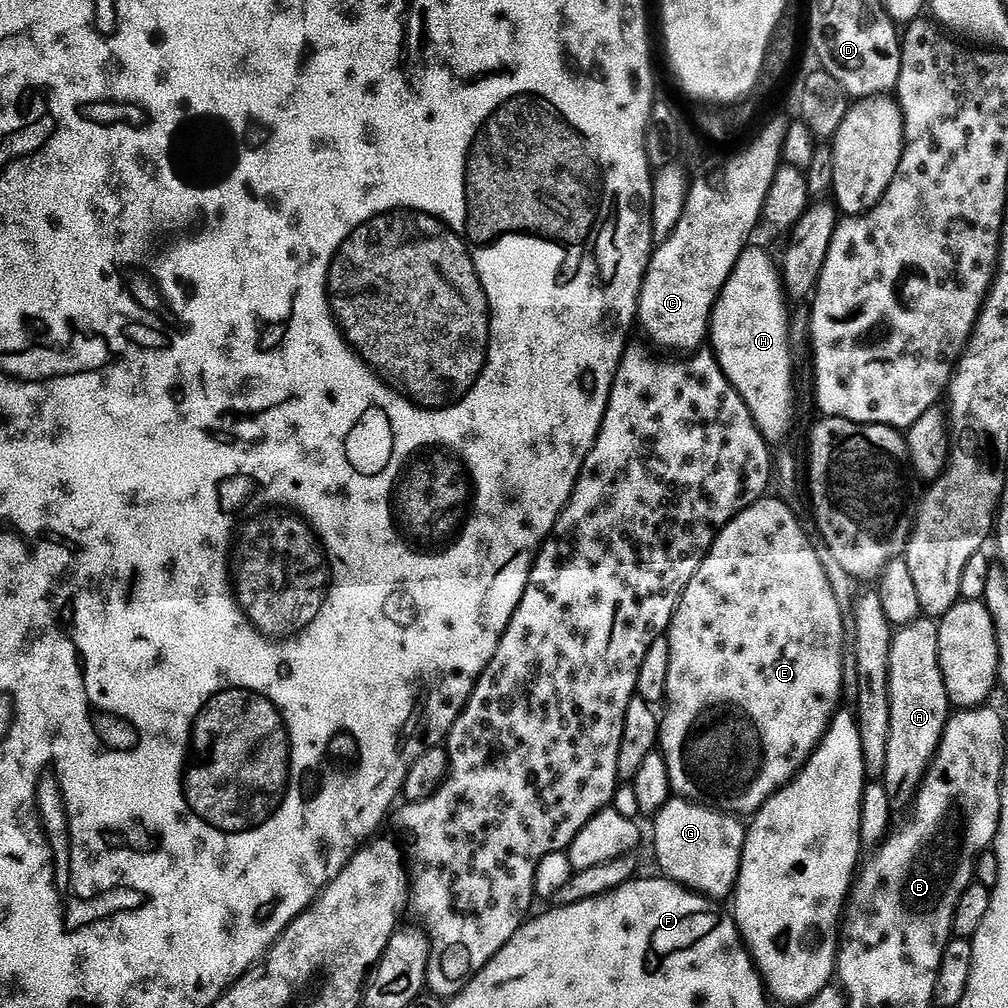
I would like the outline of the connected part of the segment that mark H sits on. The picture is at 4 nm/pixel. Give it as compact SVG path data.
M749 246L738 258L726 286L720 291L710 325L710 348L720 364L720 370L734 390L742 394L762 438L769 446L782 443L791 434L796 416L796 384L792 381L792 348L788 345L790 311L787 303L789 301L777 261L776 264L772 261L770 253Z

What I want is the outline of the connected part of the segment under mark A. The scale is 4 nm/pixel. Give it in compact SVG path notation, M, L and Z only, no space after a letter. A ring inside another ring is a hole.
M921 618L913 624L903 625L893 635L888 659L888 685L892 702L890 742L883 779L889 785L904 784L909 794L915 793L924 783L928 769L936 758L936 751L940 749L950 715L948 690L940 665L939 634L939 623L932 618Z

